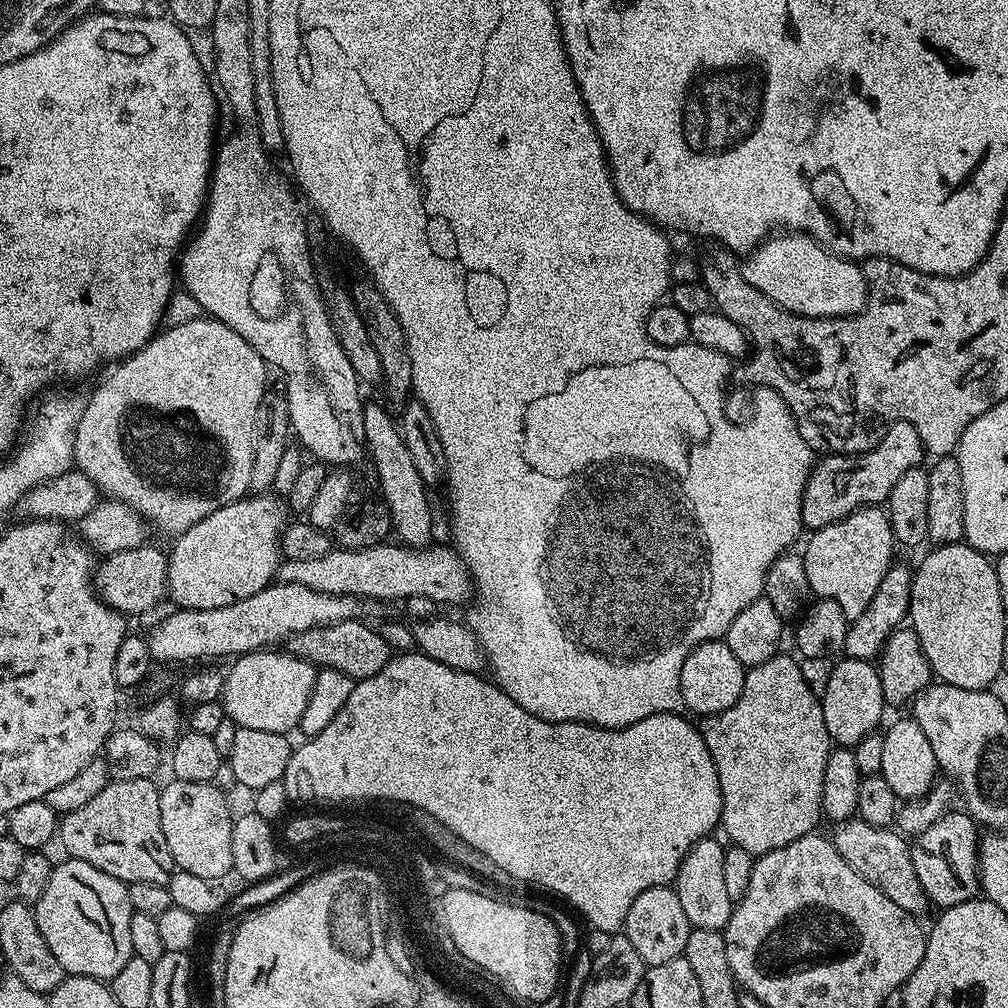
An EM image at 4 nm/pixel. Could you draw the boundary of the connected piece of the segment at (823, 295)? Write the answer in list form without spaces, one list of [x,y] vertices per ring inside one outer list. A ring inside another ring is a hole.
[[[807,233],[769,237],[745,260],[741,272],[746,280],[788,312],[806,317],[855,316],[868,303],[863,269],[855,261],[834,255]]]

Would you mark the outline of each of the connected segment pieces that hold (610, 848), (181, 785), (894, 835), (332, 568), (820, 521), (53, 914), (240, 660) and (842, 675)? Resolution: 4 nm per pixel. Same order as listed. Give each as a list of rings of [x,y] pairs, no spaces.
[[[409,650],[396,655],[386,662],[386,666],[382,666],[382,670],[378,670],[378,674],[374,674],[365,680],[358,680],[353,683],[352,693],[346,702],[346,706],[342,706],[342,710],[338,710],[338,714],[334,714],[334,722],[330,722],[330,726],[326,726],[326,730],[322,730],[322,734],[305,739],[304,745],[297,747],[293,751],[290,762],[286,766],[286,774],[283,778],[283,786],[288,795],[289,801],[295,796],[301,796],[303,800],[311,802],[324,802],[327,796],[377,796],[377,794],[387,794],[387,796],[405,796],[411,798],[415,804],[425,804],[431,812],[436,812],[436,816],[440,820],[448,820],[448,824],[452,824],[452,828],[456,828],[456,832],[460,832],[460,836],[468,836],[468,840],[472,840],[472,844],[480,844],[480,848],[484,848],[484,852],[488,852],[488,856],[492,856],[495,860],[500,860],[500,865],[504,868],[512,868],[512,872],[516,872],[518,882],[528,884],[541,884],[544,888],[549,888],[552,892],[557,892],[564,900],[569,900],[586,919],[588,924],[598,930],[604,930],[611,934],[616,934],[624,927],[624,919],[630,910],[630,906],[634,902],[634,898],[638,898],[638,894],[642,894],[642,890],[650,890],[651,888],[662,888],[671,885],[676,879],[678,870],[682,866],[682,862],[686,858],[686,854],[700,840],[705,839],[720,823],[720,815],[722,814],[722,790],[718,786],[718,770],[714,770],[714,762],[710,758],[710,750],[706,750],[706,742],[704,741],[703,731],[699,727],[696,728],[688,720],[683,720],[683,715],[675,712],[659,712],[650,718],[642,718],[638,722],[629,724],[627,728],[597,728],[590,724],[578,724],[569,722],[567,724],[554,724],[551,720],[543,720],[534,714],[530,714],[526,710],[522,710],[522,706],[518,706],[502,691],[491,679],[485,678],[483,675],[474,672],[459,672],[450,666],[446,666],[442,662],[438,662],[434,658],[424,655],[419,650]]]
[[[173,779],[172,784],[160,788],[160,821],[162,834],[166,834],[166,846],[172,855],[173,865],[179,871],[198,874],[198,878],[220,880],[232,867],[232,822],[233,813],[228,813],[228,804],[224,796],[215,787],[215,783],[195,784]]]
[[[859,818],[837,823],[833,828],[836,829],[830,832],[830,839],[838,854],[842,854],[842,858],[846,858],[846,862],[850,862],[850,866],[870,882],[870,886],[878,886],[890,902],[902,906],[902,910],[912,916],[920,918],[924,911],[929,911],[930,905],[918,882],[918,874],[914,874],[909,841],[899,831],[891,827],[875,828]]]
[[[400,542],[392,543],[375,544],[369,548],[337,547],[318,558],[285,559],[279,565],[278,576],[283,583],[306,586],[322,594],[357,598],[369,596],[372,600],[407,602],[411,596],[421,596],[430,598],[438,606],[444,606],[460,604],[473,595],[472,576],[455,547],[443,548],[436,543],[431,546],[405,546]]]
[[[896,420],[883,429],[879,442],[869,452],[828,454],[813,467],[802,494],[803,527],[825,528],[865,506],[880,506],[887,501],[890,490],[906,470],[921,467],[925,459],[924,444],[918,430],[910,422]]]
[[[64,858],[57,863],[50,874],[50,882],[42,898],[34,905],[38,930],[42,930],[42,938],[46,938],[46,946],[50,946],[50,954],[58,958],[65,973],[70,976],[89,976],[95,980],[110,982],[132,954],[130,946],[130,918],[132,903],[128,897],[128,884],[114,878],[98,866],[90,866],[90,862]]]
[[[287,650],[272,651],[246,652],[243,656],[235,657],[231,661],[232,669],[227,669],[222,705],[225,717],[232,719],[237,728],[270,730],[270,734],[291,733],[291,728],[295,729],[300,723],[302,710],[306,710],[306,702],[310,702],[310,690],[314,690],[317,665],[311,664],[309,660],[303,660],[300,656],[294,656]]]
[[[853,656],[837,659],[830,670],[830,683],[820,701],[826,718],[828,737],[836,746],[854,746],[881,726],[886,705],[882,694],[882,678],[879,667],[873,661],[859,660]]]

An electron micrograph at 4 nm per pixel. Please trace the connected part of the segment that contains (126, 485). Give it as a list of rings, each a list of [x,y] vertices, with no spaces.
[[[201,318],[186,321],[185,324],[165,327],[159,335],[149,340],[146,347],[119,361],[113,368],[116,369],[93,390],[88,404],[86,400],[83,405],[80,421],[76,427],[72,455],[75,467],[82,474],[86,474],[87,478],[92,479],[105,497],[121,500],[123,504],[134,509],[139,516],[143,516],[145,521],[153,525],[156,523],[162,531],[169,532],[169,537],[175,538],[180,533],[190,530],[190,526],[202,522],[202,518],[214,514],[214,510],[235,500],[243,500],[249,495],[250,466],[254,462],[256,453],[252,427],[256,424],[256,415],[259,414],[260,403],[264,400],[264,387],[268,384],[270,366],[262,358],[262,354],[258,354],[254,346],[250,346],[250,342],[242,338],[242,334],[230,330],[230,326],[226,326],[221,320]]]

